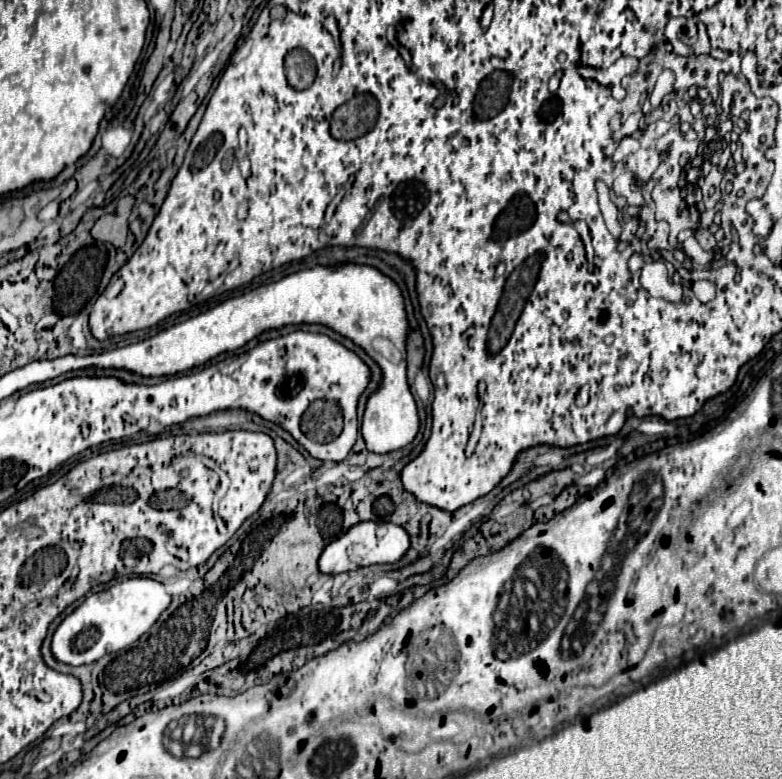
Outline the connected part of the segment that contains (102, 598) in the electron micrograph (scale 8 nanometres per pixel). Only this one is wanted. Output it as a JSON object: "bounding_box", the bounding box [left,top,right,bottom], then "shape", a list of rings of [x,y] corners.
{"bounding_box":[53,577,171,665],"shape":[[[133,577],[111,585],[99,593],[89,595],[55,631],[53,635],[53,655],[69,665],[95,663],[101,657],[121,651],[145,635],[161,613],[171,605],[171,595],[163,583],[149,577]]]}

